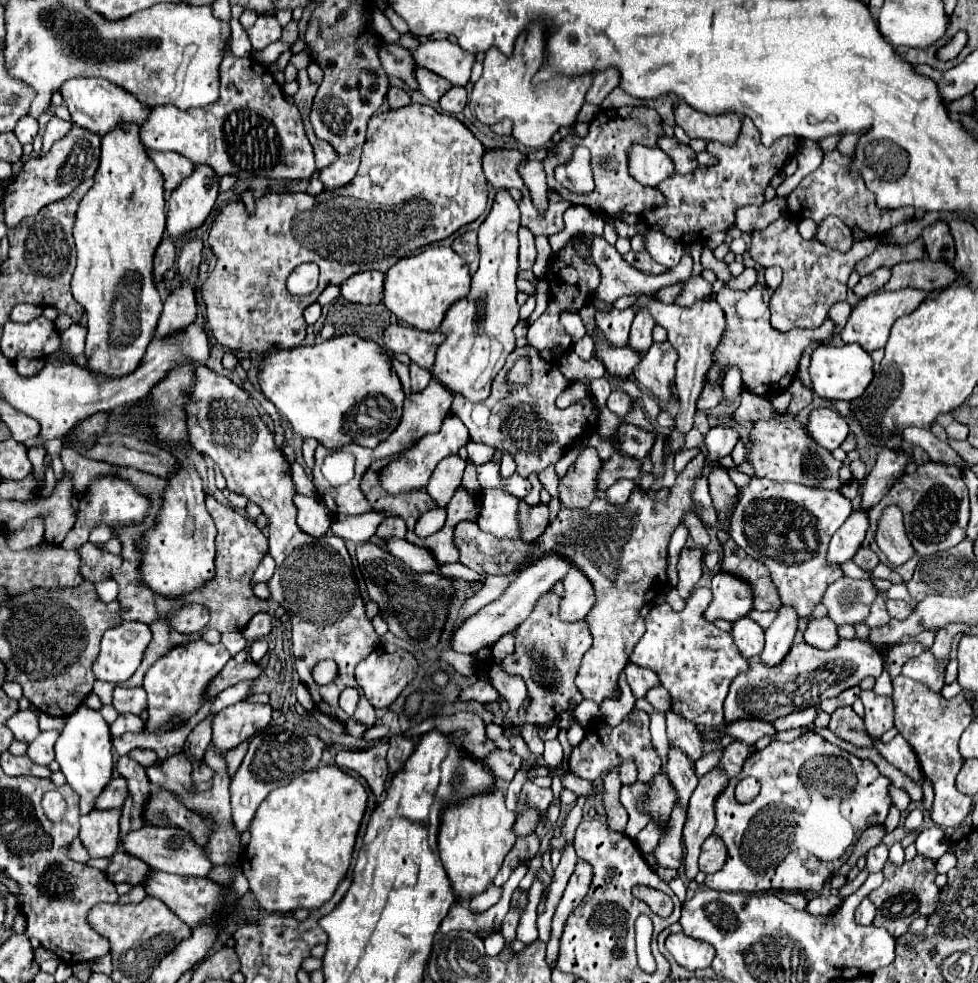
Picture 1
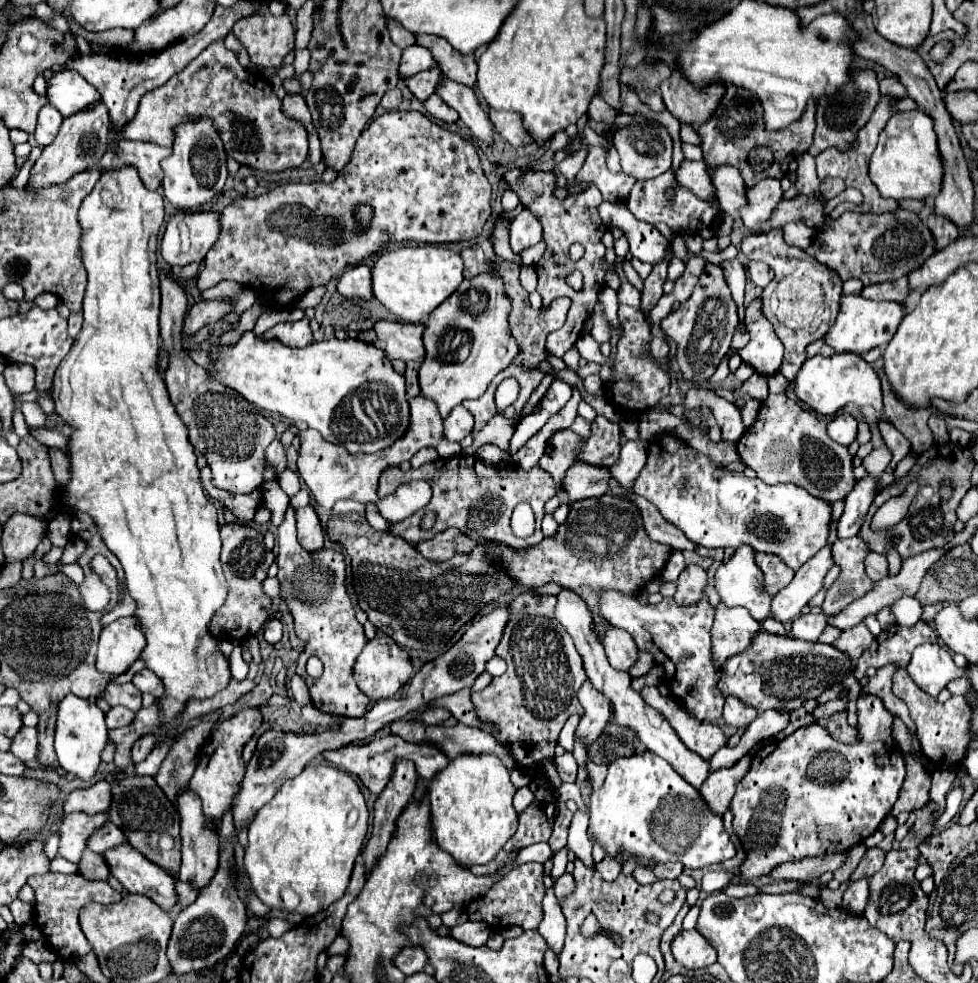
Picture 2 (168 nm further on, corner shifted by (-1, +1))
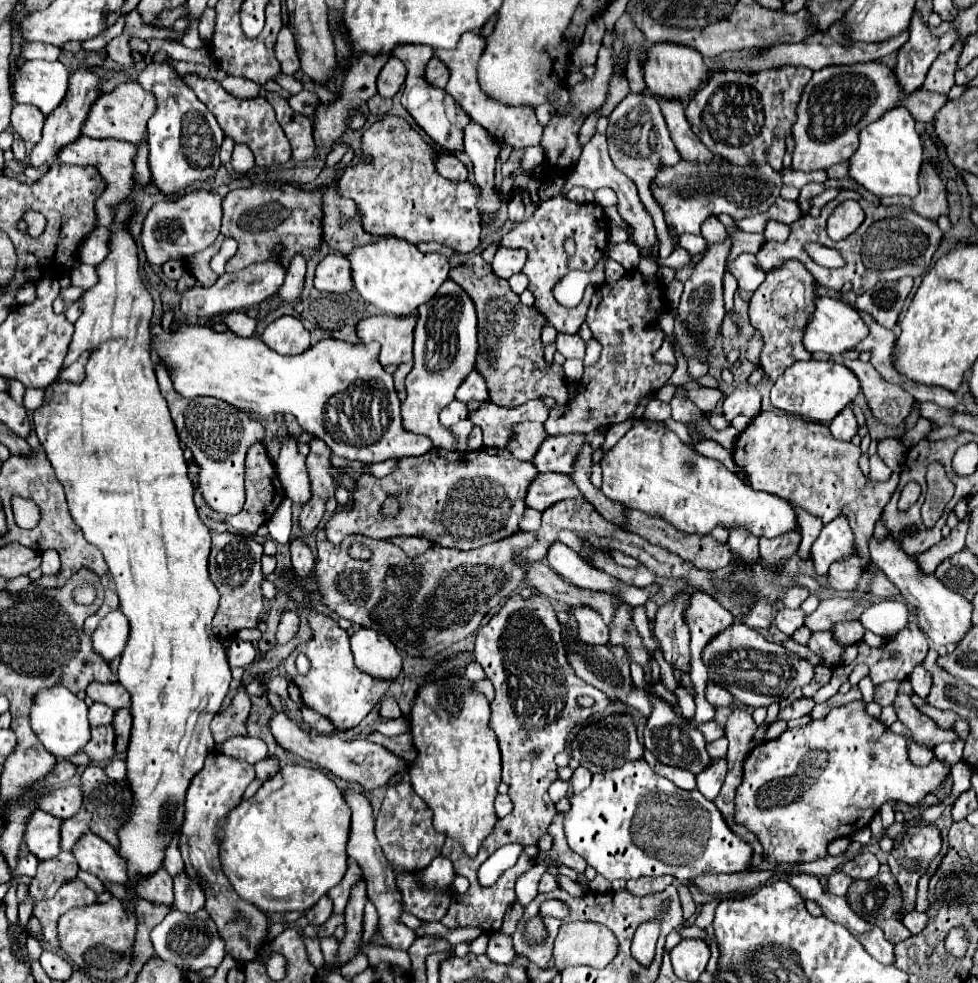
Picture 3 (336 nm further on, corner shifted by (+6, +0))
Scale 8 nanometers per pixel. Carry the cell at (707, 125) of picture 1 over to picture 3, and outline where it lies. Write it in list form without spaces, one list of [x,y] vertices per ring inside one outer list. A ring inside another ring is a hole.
[[[657,42],[645,50],[645,62],[643,62],[643,74],[647,88],[657,96],[667,98],[689,98],[691,92],[703,84],[703,76],[707,76],[707,66],[699,52],[693,48],[685,48],[683,44],[673,42]]]

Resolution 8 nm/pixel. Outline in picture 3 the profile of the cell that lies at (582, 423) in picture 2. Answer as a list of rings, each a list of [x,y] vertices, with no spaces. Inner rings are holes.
[[[473,254],[465,264],[453,268],[449,278],[469,294],[477,310],[479,348],[475,370],[487,382],[489,402],[511,408],[539,396],[549,396],[560,406],[567,404],[563,368],[555,362],[547,364],[543,358],[541,328],[545,324],[545,318],[539,316],[539,312],[523,306],[519,296],[509,288],[509,282],[497,278],[491,272],[491,266],[481,258],[481,254]]]

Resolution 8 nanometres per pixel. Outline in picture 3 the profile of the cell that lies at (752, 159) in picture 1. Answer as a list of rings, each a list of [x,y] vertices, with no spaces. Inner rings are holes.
[[[773,68],[753,74],[743,72],[725,72],[719,76],[711,76],[705,88],[701,88],[685,108],[687,122],[693,130],[693,134],[713,152],[713,154],[729,154],[727,160],[737,164],[747,162],[769,162],[771,168],[777,172],[783,168],[783,154],[785,154],[785,138],[791,134],[791,124],[795,122],[795,108],[799,104],[799,96],[803,92],[803,86],[807,80],[811,80],[811,70],[807,68]]]

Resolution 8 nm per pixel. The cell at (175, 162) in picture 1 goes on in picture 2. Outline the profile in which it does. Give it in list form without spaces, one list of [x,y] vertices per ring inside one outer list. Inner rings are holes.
[[[126,141],[110,143],[106,155],[102,157],[100,167],[102,169],[116,169],[122,165],[132,165],[138,169],[142,181],[150,191],[156,191],[162,185],[164,173],[162,173],[162,161],[170,157],[170,147],[158,147],[154,143],[142,143],[142,141]]]

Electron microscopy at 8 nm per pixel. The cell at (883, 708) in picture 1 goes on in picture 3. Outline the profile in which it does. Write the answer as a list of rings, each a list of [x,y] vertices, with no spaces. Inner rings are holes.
[[[859,700],[859,702],[849,702],[847,706],[841,706],[841,708],[833,708],[823,720],[813,720],[809,722],[807,726],[801,726],[801,728],[791,728],[791,730],[785,730],[777,740],[765,740],[763,744],[755,746],[751,750],[751,756],[747,758],[747,764],[743,766],[743,784],[739,786],[739,792],[737,792],[737,812],[735,812],[735,820],[739,820],[739,824],[751,828],[751,832],[757,834],[757,838],[761,840],[763,848],[765,848],[765,860],[773,862],[773,864],[791,864],[791,862],[813,862],[817,858],[823,858],[827,856],[827,846],[831,840],[839,838],[839,836],[851,836],[855,830],[867,826],[871,822],[871,818],[875,816],[875,812],[879,810],[881,804],[885,804],[887,800],[897,800],[897,802],[905,802],[905,804],[917,804],[921,802],[927,794],[935,792],[941,782],[949,776],[951,772],[951,766],[943,760],[937,760],[933,758],[927,766],[915,766],[911,760],[909,760],[909,740],[901,734],[895,734],[891,732],[885,724],[881,724],[877,718],[871,718],[867,712],[865,712],[865,704]]]

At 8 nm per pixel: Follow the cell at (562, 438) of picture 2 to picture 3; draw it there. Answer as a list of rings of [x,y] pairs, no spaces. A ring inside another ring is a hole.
[[[521,422],[513,428],[513,438],[507,442],[507,450],[517,460],[531,460],[535,456],[535,448],[543,442],[547,434],[543,432],[543,424],[539,422]]]

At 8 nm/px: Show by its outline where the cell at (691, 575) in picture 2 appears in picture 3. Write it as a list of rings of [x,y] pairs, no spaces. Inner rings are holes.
[[[679,594],[677,598],[673,598],[671,602],[659,608],[655,618],[655,636],[661,644],[665,662],[683,670],[679,686],[685,688],[691,696],[695,696],[695,690],[689,678],[691,650],[689,650],[687,624],[683,624],[683,604],[687,604],[687,594]]]

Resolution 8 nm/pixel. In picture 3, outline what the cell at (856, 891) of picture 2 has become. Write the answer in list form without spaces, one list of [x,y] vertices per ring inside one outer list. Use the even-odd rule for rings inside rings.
[[[835,872],[835,874],[831,874],[831,876],[829,876],[827,890],[829,890],[831,894],[845,896],[845,892],[847,892],[847,888],[849,888],[849,884],[851,884],[851,882],[853,882],[853,880],[851,880],[851,878],[847,878],[843,872]]]

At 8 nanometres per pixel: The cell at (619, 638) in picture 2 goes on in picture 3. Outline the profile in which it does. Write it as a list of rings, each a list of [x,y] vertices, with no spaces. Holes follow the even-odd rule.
[[[589,606],[569,608],[567,610],[575,622],[579,638],[587,644],[607,644],[607,624],[603,622],[601,614]]]

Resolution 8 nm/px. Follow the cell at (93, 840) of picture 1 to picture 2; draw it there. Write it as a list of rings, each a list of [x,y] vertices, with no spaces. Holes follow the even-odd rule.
[[[66,813],[64,821],[60,825],[62,839],[60,839],[60,857],[78,863],[84,849],[88,847],[90,835],[102,827],[108,819],[108,813],[96,813],[96,815],[86,815],[86,813]]]

